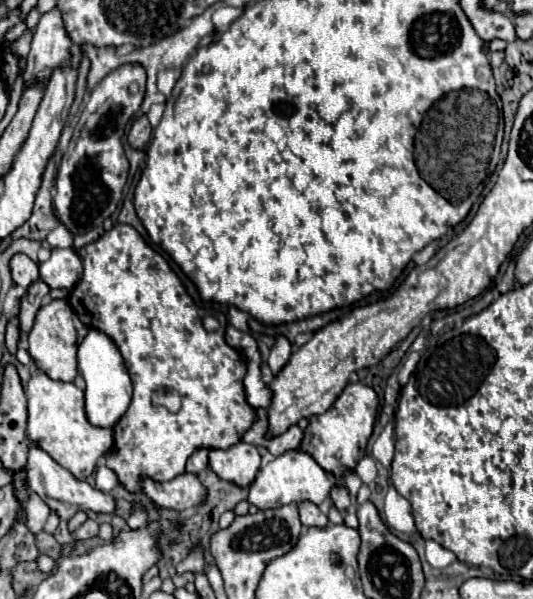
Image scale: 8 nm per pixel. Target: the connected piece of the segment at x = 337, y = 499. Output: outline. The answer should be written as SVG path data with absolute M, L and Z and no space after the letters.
M334 486L332 490L330 490L330 498L332 498L332 502L336 504L336 508L340 510L340 512L344 512L350 504L352 504L352 500L350 500L350 494L348 494L348 490L344 488L344 486Z

